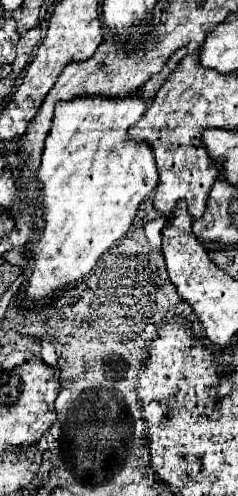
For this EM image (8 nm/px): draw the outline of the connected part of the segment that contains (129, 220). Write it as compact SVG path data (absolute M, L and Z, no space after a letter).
M139 93L113 99L101 95L85 95L55 105L53 125L45 141L43 161L37 173L41 181L41 193L45 197L43 201L47 225L41 241L33 247L31 253L29 263L33 267L33 275L25 288L27 297L43 299L53 294L61 285L87 278L105 251L109 247L115 247L127 235L127 231L135 227L137 219L143 219L145 215L156 217L151 199L159 183L159 173L153 149L149 143L135 141L127 135L129 127L143 117L145 107L147 103L143 97L139 97Z

